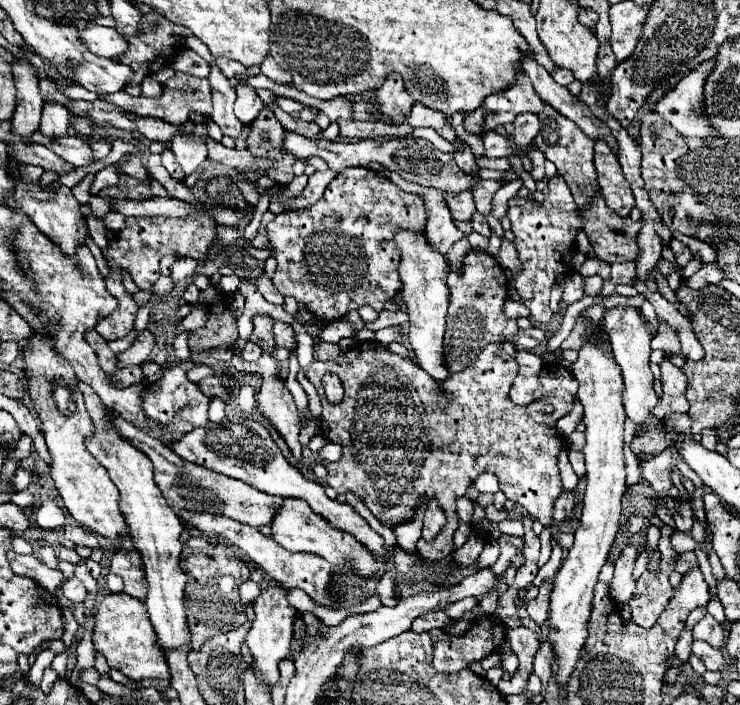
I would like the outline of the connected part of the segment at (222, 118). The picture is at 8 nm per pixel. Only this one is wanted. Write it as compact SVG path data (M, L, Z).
M217 66L211 68L209 74L209 82L213 88L213 112L211 112L211 120L221 128L223 134L227 136L241 136L243 132L243 124L237 120L237 116L233 114L233 102L235 102L235 88L231 86L231 82L221 74L221 70Z

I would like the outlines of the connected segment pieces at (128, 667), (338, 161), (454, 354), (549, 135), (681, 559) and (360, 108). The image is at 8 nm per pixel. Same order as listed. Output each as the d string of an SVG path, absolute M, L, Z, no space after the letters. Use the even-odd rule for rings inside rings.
M123 592L107 594L95 610L93 644L95 650L107 658L111 668L117 668L135 682L145 678L169 678L167 660L161 658L161 650L153 646L153 626L149 626L149 616L141 600L129 598Z
M287 132L285 136L285 150L295 154L297 158L307 158L307 156L319 156L323 158L331 170L341 172L343 168L349 166L363 166L369 168L373 162L383 164L391 172L397 172L401 178L425 186L425 188L437 188L443 192L463 192L463 190L475 190L481 184L479 168L473 174L463 172L451 154L435 150L431 142L423 142L417 138L397 138L397 140L359 140L359 142L329 142L329 140L309 140L297 134Z
M473 250L463 258L463 268L459 272L451 272L447 276L449 286L449 312L447 312L447 332L443 342L445 352L445 366L449 374L463 372L473 358L487 346L487 344L505 344L511 336L519 332L515 318L503 316L503 302L507 298L507 278L499 262L489 256L487 252ZM481 314L495 314L493 320L485 320Z
M545 102L543 112L539 114L539 122L541 122L541 130L535 136L535 146L543 150L545 158L551 160L559 174L565 178L565 182L569 184L573 196L575 196L575 204L577 206L587 206L593 194L593 188L597 186L597 174L593 170L593 140L589 136L585 136L581 132L581 128L573 122L567 120L565 116L557 114L557 110L553 110L553 106L549 106Z
M683 552L675 560L675 572L679 572L679 574L685 574L689 568L693 570L695 566L699 568L699 562L697 562L697 556L693 552Z
M387 76L381 90L377 92L377 102L365 102L357 100L353 104L353 118L355 120L367 120L367 114L371 110L379 110L381 114L387 114L397 120L397 124L403 122L403 118L411 112L411 106L415 104L415 98L409 94L405 80L401 76Z

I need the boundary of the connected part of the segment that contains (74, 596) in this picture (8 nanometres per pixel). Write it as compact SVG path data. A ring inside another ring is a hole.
M73 576L71 580L67 580L67 582L63 584L63 594L65 594L71 602L83 602L85 596L87 596L87 590L85 590L85 586Z

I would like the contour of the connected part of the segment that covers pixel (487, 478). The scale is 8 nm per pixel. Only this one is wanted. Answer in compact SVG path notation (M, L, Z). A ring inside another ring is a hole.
M483 473L475 480L475 488L480 493L495 494L499 490L499 482L495 480L495 476L491 476L491 473Z

